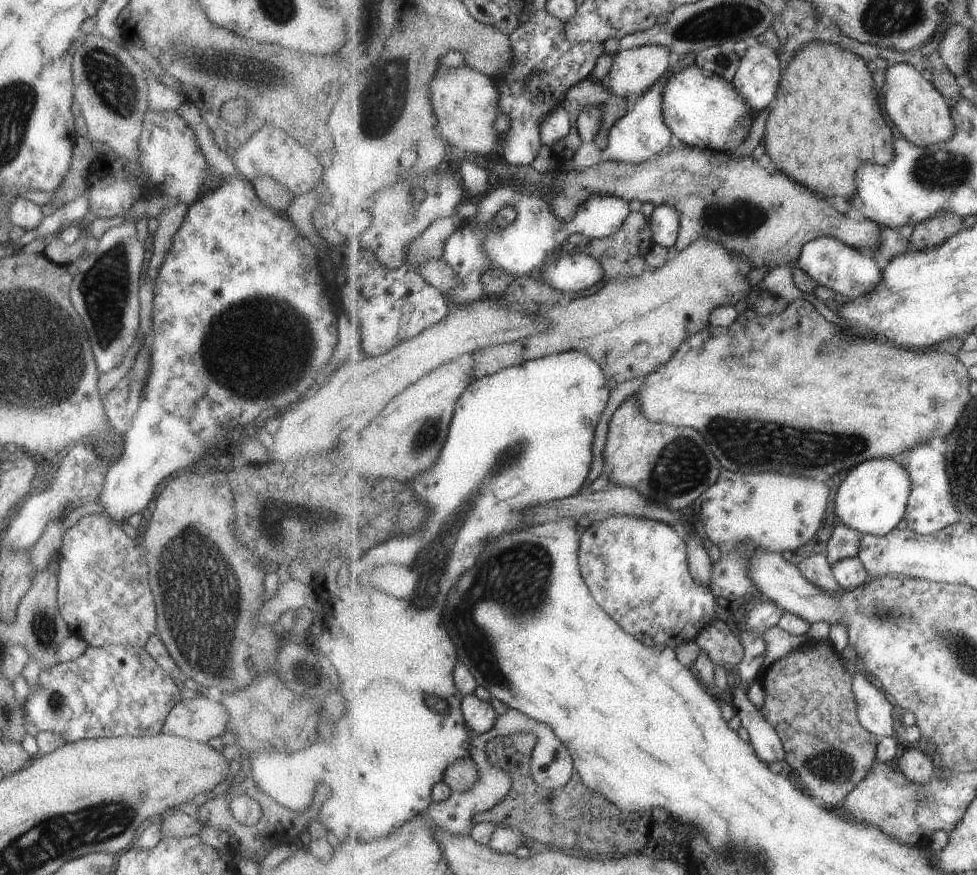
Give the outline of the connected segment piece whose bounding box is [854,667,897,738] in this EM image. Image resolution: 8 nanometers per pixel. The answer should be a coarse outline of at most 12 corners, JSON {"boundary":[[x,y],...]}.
{"boundary":[[859,667],[855,693],[866,730],[896,736],[894,704]]}

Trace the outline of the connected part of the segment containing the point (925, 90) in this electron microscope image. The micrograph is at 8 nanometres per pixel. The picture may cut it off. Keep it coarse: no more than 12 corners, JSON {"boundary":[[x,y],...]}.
{"boundary":[[910,63],[888,73],[889,116],[918,146],[958,124],[941,90]]}

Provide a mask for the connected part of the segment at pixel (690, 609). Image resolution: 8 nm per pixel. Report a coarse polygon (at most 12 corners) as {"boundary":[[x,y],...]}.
{"boundary":[[614,515],[581,536],[584,578],[635,637],[678,648],[718,597],[667,522]]}

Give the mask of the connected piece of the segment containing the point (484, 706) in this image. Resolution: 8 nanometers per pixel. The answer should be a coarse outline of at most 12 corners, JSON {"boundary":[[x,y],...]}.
{"boundary":[[475,693],[463,709],[476,736],[492,730],[501,717],[492,701]]}

